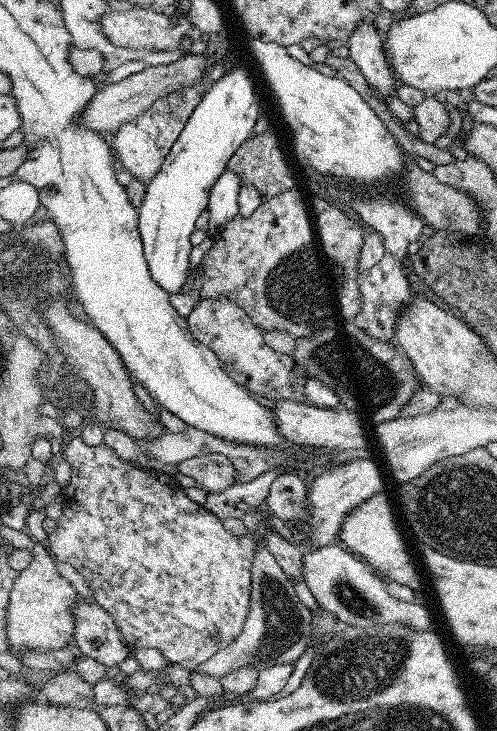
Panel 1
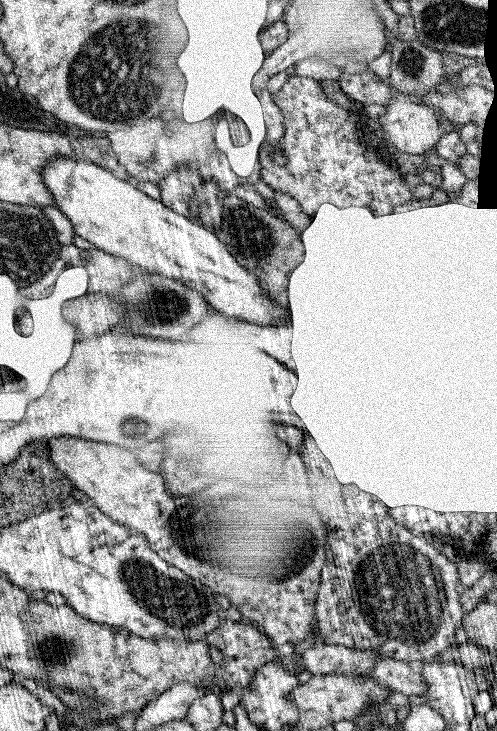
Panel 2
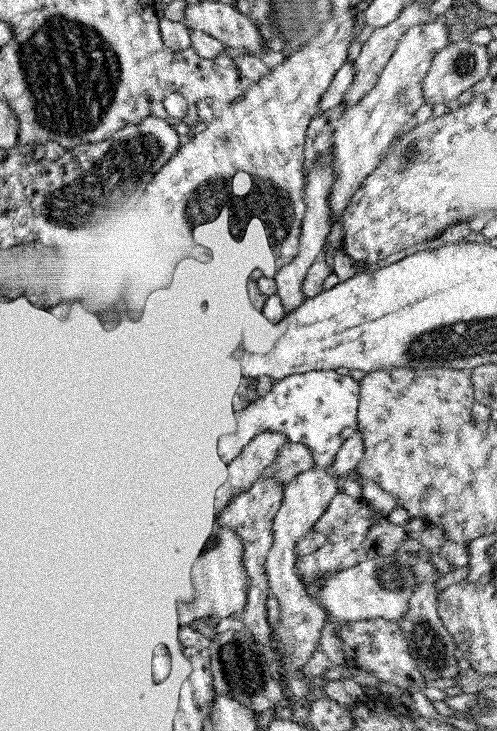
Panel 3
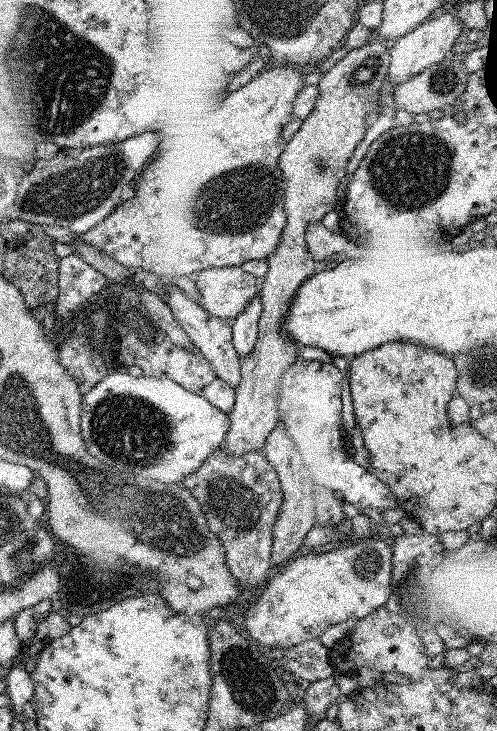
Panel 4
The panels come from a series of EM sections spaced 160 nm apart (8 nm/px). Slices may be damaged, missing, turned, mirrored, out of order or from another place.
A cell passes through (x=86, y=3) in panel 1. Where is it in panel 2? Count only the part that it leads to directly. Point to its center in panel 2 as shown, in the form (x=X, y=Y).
(x=398, y=675)

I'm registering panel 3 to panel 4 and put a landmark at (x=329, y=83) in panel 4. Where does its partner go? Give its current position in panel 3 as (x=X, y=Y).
(x=325, y=100)

